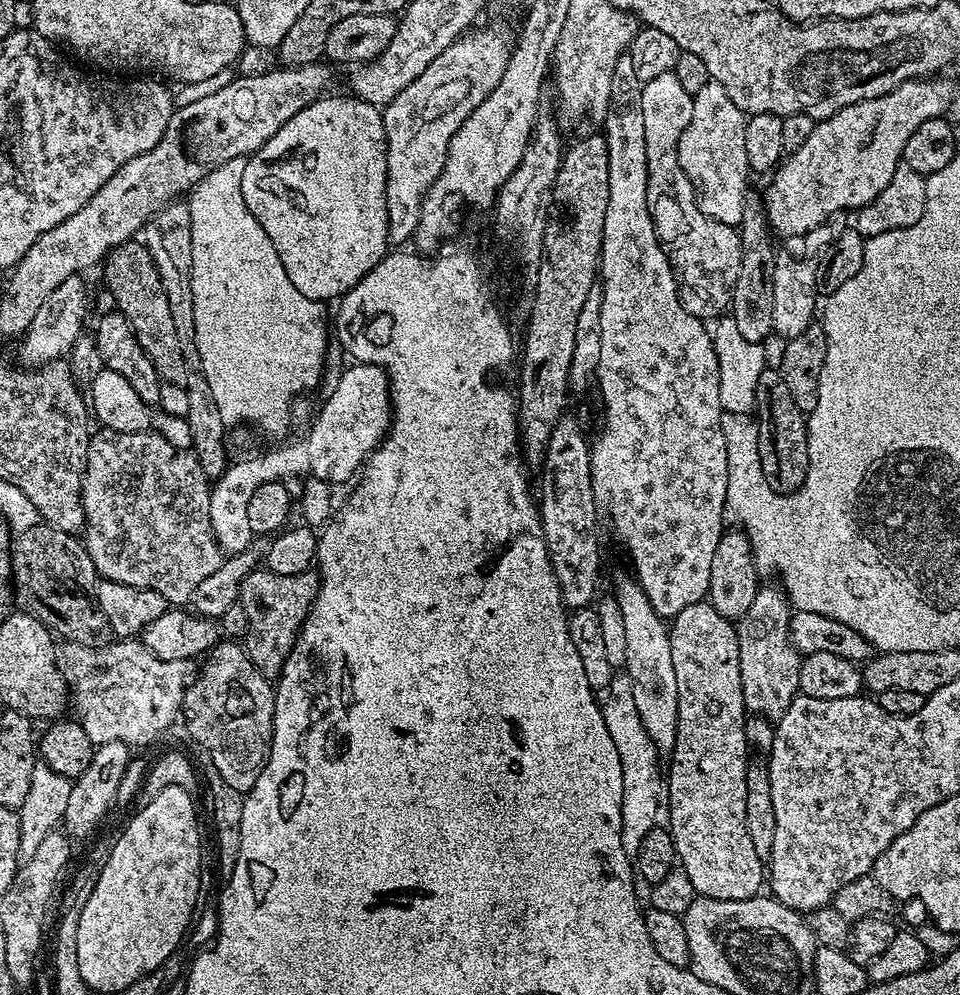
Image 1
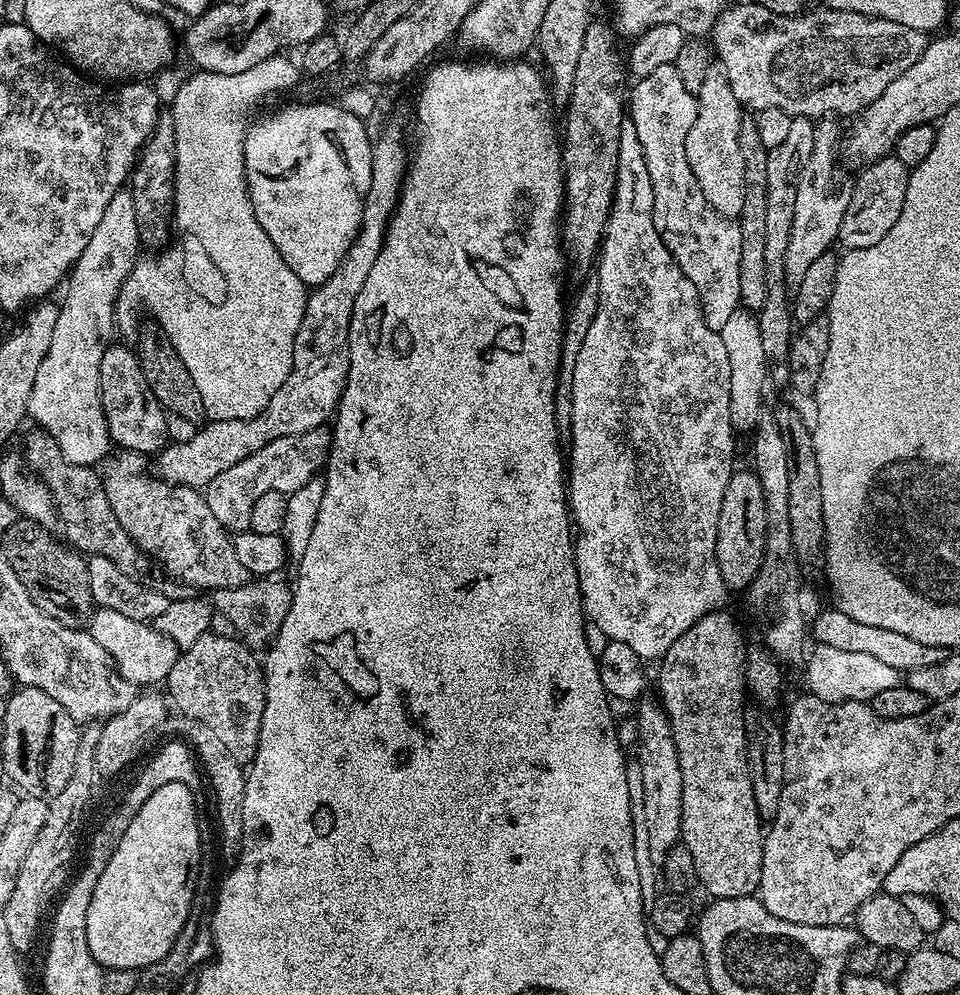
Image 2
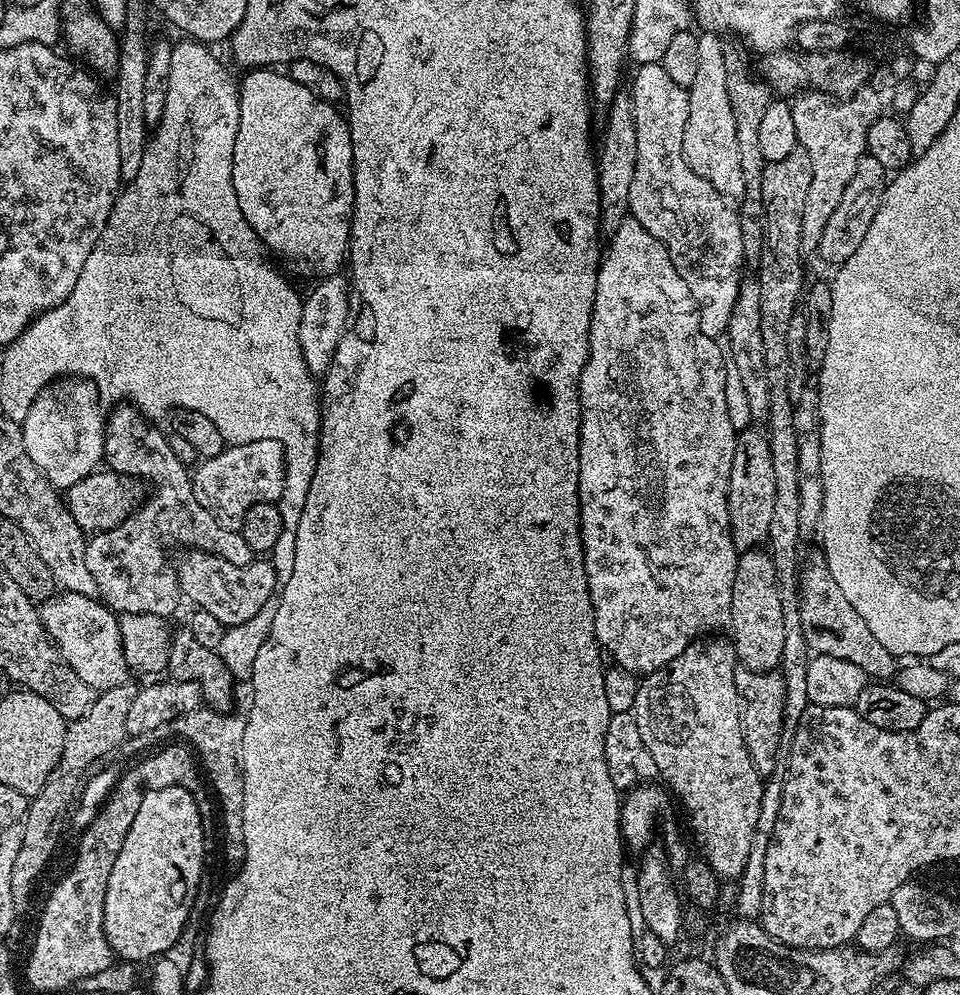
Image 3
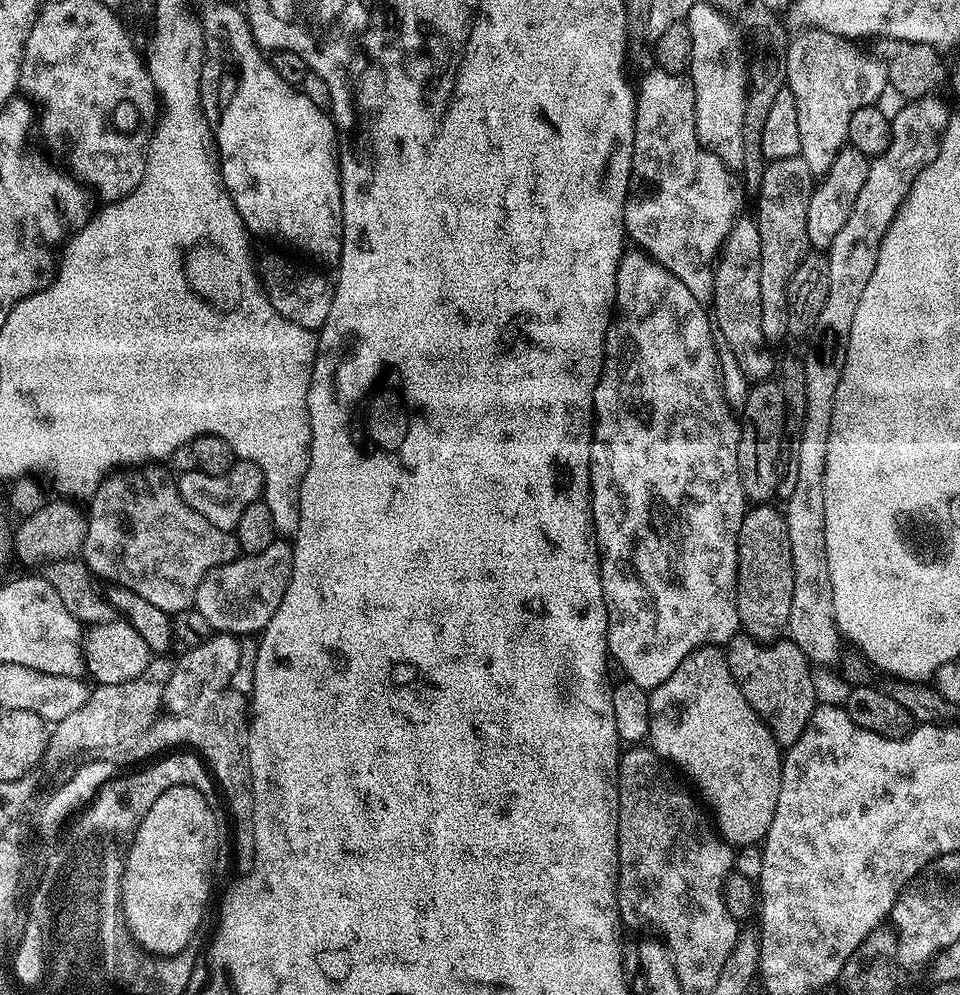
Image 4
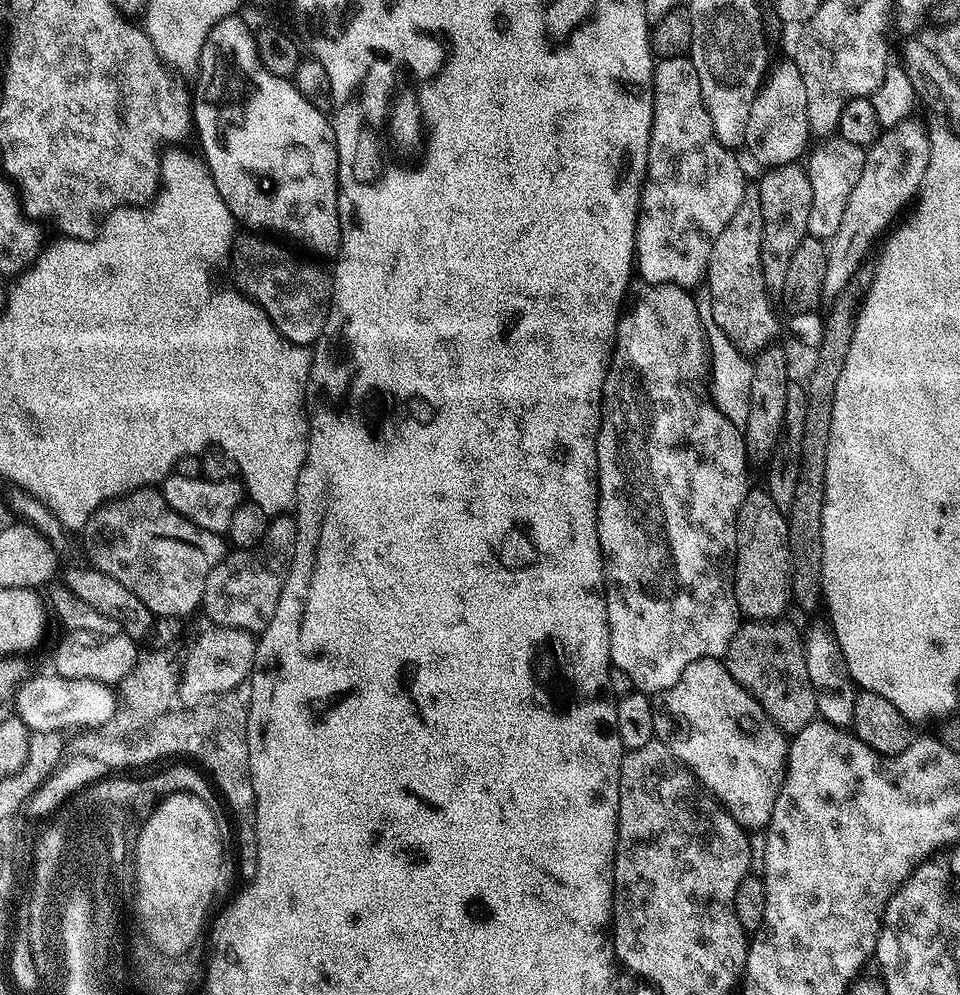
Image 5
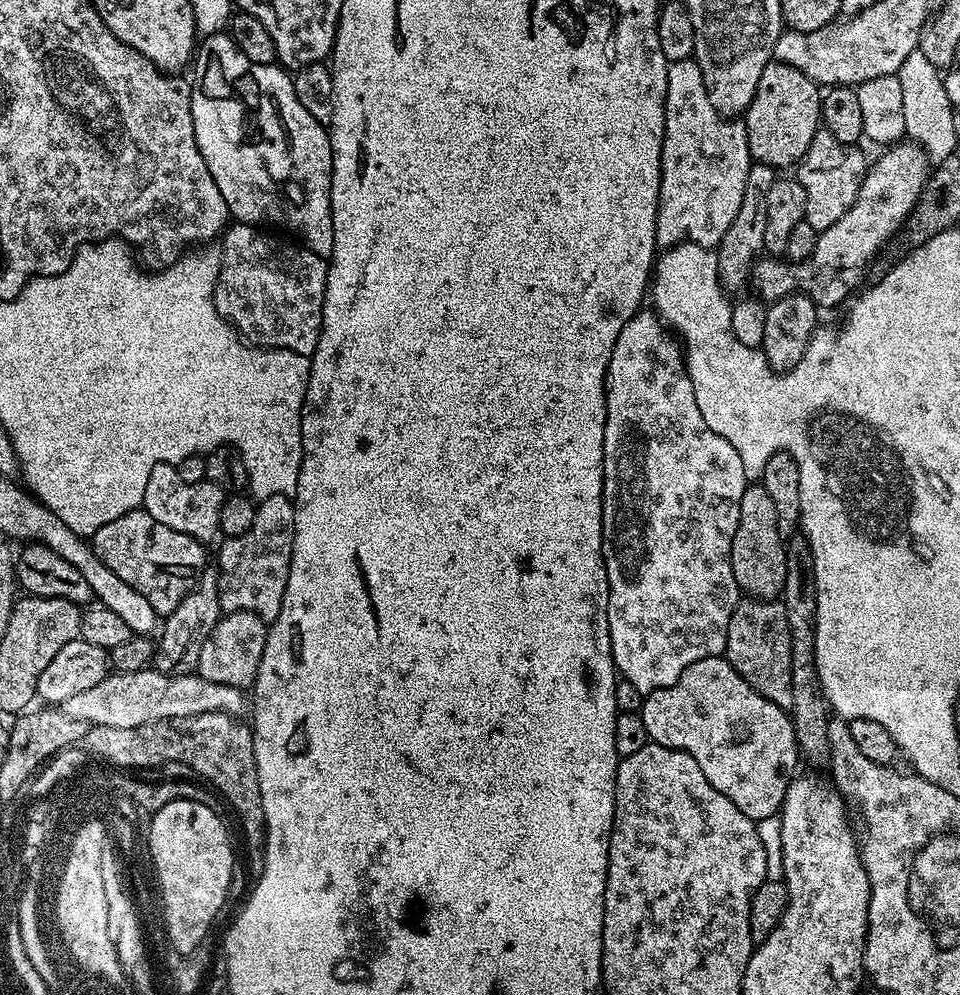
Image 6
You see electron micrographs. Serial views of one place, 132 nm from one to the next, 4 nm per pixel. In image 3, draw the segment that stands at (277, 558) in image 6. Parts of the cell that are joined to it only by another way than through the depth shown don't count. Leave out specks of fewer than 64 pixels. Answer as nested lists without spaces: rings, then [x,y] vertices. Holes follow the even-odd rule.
[[[188,550],[188,553],[177,564],[175,561],[174,571],[180,579],[180,590],[186,597],[187,603],[189,600],[190,603],[196,604],[197,609],[214,614],[214,617],[227,627],[238,626],[240,623],[250,621],[250,618],[254,618],[262,606],[274,600],[278,592],[275,567],[264,558],[257,559],[246,566],[234,566],[234,562],[226,562],[221,556],[215,556],[209,552]]]

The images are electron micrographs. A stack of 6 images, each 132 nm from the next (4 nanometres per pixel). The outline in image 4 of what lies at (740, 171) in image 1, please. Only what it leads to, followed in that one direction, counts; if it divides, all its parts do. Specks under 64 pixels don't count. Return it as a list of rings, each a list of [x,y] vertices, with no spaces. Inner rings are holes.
[[[697,2],[690,10],[687,21],[692,43],[692,67],[690,79],[694,86],[694,118],[696,119],[696,136],[700,145],[708,148],[725,166],[733,170],[744,166],[744,99],[748,90],[748,72],[746,69],[746,52],[740,49],[740,36],[737,25],[733,24],[723,12],[706,2]]]

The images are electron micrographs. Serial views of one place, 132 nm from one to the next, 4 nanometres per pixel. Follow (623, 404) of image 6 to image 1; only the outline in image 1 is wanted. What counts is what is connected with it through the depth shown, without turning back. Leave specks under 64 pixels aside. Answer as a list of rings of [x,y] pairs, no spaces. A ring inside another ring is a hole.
[[[631,55],[618,58],[610,78],[610,102],[608,111],[603,117],[602,135],[606,142],[608,161],[610,162],[610,202],[606,206],[606,226],[600,247],[599,275],[602,277],[602,354],[598,354],[598,366],[594,384],[600,387],[600,400],[604,403],[604,425],[600,428],[600,437],[591,441],[592,449],[592,489],[594,502],[601,513],[608,512],[608,520],[616,531],[616,536],[628,547],[628,556],[632,559],[631,571],[634,579],[642,586],[650,606],[659,616],[671,618],[686,606],[694,606],[694,602],[705,599],[710,586],[710,562],[714,558],[714,550],[718,550],[718,542],[726,531],[726,478],[728,477],[728,459],[726,458],[726,438],[722,438],[722,409],[718,402],[718,354],[714,354],[711,331],[705,321],[692,316],[682,306],[680,289],[676,273],[670,266],[664,247],[656,237],[656,223],[652,220],[652,209],[648,194],[648,163],[646,162],[646,122],[642,119],[642,90],[644,83],[634,71]]]

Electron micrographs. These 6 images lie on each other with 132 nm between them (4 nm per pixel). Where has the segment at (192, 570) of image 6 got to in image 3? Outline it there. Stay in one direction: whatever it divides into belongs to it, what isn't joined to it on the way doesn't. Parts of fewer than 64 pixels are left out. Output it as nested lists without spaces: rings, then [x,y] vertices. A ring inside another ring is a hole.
[[[120,402],[113,408],[116,409],[106,416],[103,463],[119,476],[135,476],[147,482],[150,499],[116,528],[88,540],[86,566],[98,586],[99,599],[113,612],[172,618],[180,608],[180,600],[182,604],[182,593],[180,579],[170,570],[170,560],[168,564],[164,553],[164,540],[192,540],[191,547],[195,551],[221,556],[226,562],[234,562],[234,566],[253,563],[254,553],[240,531],[222,526],[222,522],[194,498],[189,469],[178,462],[174,450],[170,450],[168,436],[160,433],[157,425],[149,422],[135,404]]]

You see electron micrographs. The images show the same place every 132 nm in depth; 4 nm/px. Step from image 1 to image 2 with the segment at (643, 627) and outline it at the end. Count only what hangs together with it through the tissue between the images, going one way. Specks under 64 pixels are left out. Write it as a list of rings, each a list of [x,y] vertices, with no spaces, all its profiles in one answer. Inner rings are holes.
[[[655,699],[639,701],[636,712],[636,732],[640,735],[640,757],[642,770],[642,810],[646,810],[646,831],[650,841],[650,858],[657,866],[663,865],[666,854],[675,844],[681,843],[682,826],[682,766],[678,750],[674,746],[672,724],[668,714]]]

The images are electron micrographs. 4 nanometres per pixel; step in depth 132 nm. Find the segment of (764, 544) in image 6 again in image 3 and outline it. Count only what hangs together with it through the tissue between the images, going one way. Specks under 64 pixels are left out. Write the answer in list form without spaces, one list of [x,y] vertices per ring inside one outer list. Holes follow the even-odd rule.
[[[763,547],[750,548],[741,551],[736,557],[736,573],[734,574],[734,594],[730,598],[730,639],[733,646],[736,647],[736,658],[741,668],[748,668],[751,672],[775,672],[779,669],[782,662],[782,646],[786,642],[786,622],[782,618],[782,602],[778,598],[778,582],[776,581],[776,567],[772,561],[771,551],[765,550]]]

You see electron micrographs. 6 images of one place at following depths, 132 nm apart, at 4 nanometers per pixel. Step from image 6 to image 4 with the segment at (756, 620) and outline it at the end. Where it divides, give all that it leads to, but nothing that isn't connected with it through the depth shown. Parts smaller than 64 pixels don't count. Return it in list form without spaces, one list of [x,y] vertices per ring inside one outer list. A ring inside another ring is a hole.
[[[738,634],[728,641],[726,655],[734,682],[742,690],[746,702],[750,702],[764,725],[771,730],[776,743],[784,750],[794,746],[794,742],[802,738],[802,730],[806,730],[818,703],[817,681],[812,680],[813,669],[802,650],[787,638],[761,642],[747,634]]]

